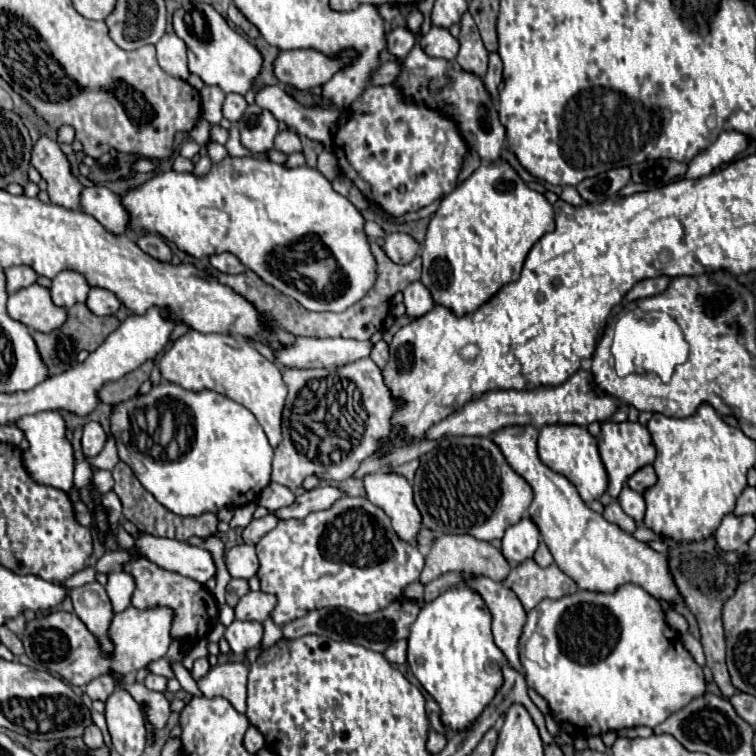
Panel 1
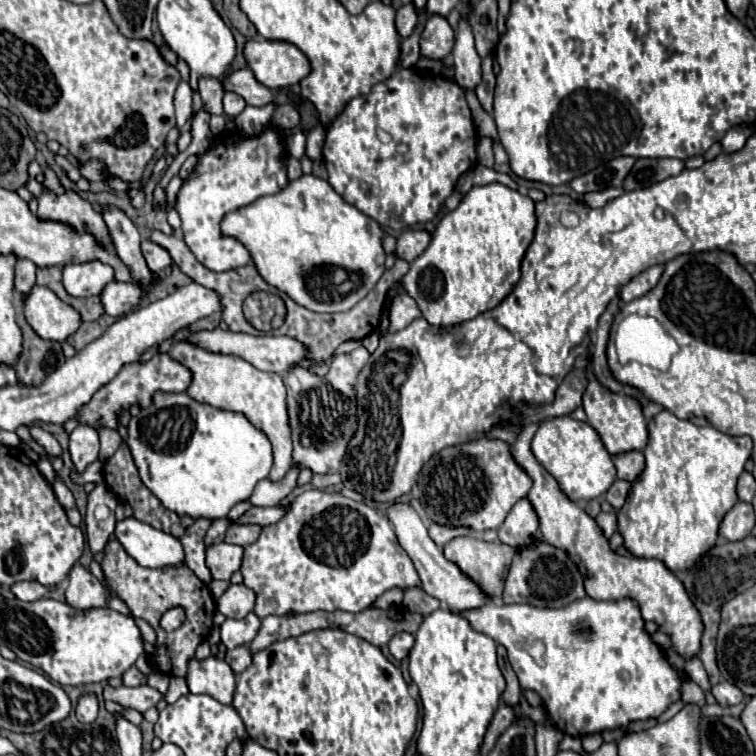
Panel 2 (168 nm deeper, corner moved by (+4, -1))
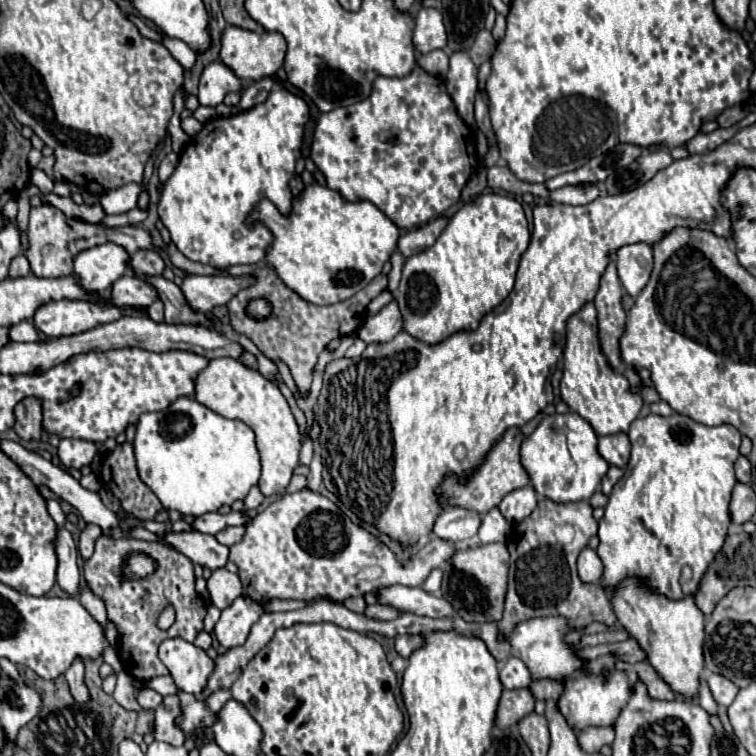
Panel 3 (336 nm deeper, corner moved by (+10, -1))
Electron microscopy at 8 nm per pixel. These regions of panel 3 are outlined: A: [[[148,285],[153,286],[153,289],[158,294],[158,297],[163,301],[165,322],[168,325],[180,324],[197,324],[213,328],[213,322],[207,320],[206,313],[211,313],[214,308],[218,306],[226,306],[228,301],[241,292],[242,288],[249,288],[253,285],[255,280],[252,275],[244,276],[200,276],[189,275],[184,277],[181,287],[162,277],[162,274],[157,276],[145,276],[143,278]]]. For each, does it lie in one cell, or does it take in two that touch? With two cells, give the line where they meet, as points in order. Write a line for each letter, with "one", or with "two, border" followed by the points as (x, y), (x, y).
A: two, border (180, 287), (179, 289), (184, 300), (193, 309), (204, 314)

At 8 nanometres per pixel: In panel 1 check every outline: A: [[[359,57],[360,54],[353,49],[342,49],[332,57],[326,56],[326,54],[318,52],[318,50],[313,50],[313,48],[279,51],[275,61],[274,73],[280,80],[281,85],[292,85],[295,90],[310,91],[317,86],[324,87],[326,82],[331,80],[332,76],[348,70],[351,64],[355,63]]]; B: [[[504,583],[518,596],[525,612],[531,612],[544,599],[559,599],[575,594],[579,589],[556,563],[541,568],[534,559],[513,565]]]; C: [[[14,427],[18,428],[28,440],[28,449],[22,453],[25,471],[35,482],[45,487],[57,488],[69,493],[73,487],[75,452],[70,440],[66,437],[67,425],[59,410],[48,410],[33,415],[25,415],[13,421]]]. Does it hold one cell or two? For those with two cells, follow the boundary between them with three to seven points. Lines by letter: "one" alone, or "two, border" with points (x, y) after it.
A: one
B: one
C: one

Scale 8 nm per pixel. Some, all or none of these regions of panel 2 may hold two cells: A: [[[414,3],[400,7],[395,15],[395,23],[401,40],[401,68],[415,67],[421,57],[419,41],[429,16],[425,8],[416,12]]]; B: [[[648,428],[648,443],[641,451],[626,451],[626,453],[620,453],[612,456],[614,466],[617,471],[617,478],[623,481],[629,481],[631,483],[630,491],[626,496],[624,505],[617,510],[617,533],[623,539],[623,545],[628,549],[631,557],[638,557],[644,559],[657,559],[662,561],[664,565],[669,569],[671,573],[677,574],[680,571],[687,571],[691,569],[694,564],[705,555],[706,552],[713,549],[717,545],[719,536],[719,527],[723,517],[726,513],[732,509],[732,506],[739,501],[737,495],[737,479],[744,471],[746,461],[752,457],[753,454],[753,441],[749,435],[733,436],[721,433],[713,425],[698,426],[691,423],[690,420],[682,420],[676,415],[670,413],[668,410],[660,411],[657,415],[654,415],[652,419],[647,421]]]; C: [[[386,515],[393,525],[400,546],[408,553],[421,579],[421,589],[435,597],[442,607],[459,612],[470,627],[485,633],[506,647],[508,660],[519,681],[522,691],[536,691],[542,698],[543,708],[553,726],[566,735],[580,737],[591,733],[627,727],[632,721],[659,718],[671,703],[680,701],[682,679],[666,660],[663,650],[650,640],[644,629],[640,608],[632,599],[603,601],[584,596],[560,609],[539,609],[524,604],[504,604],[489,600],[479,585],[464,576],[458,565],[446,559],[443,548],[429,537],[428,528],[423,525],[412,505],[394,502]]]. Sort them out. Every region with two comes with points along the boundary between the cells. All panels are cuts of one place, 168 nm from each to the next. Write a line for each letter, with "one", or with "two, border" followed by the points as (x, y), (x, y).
A: two, border (417, 13), (415, 26), (402, 39)
B: two, border (643, 452), (643, 469), (631, 483)
C: two, border (489, 600), (479, 606), (465, 608), (459, 612)

